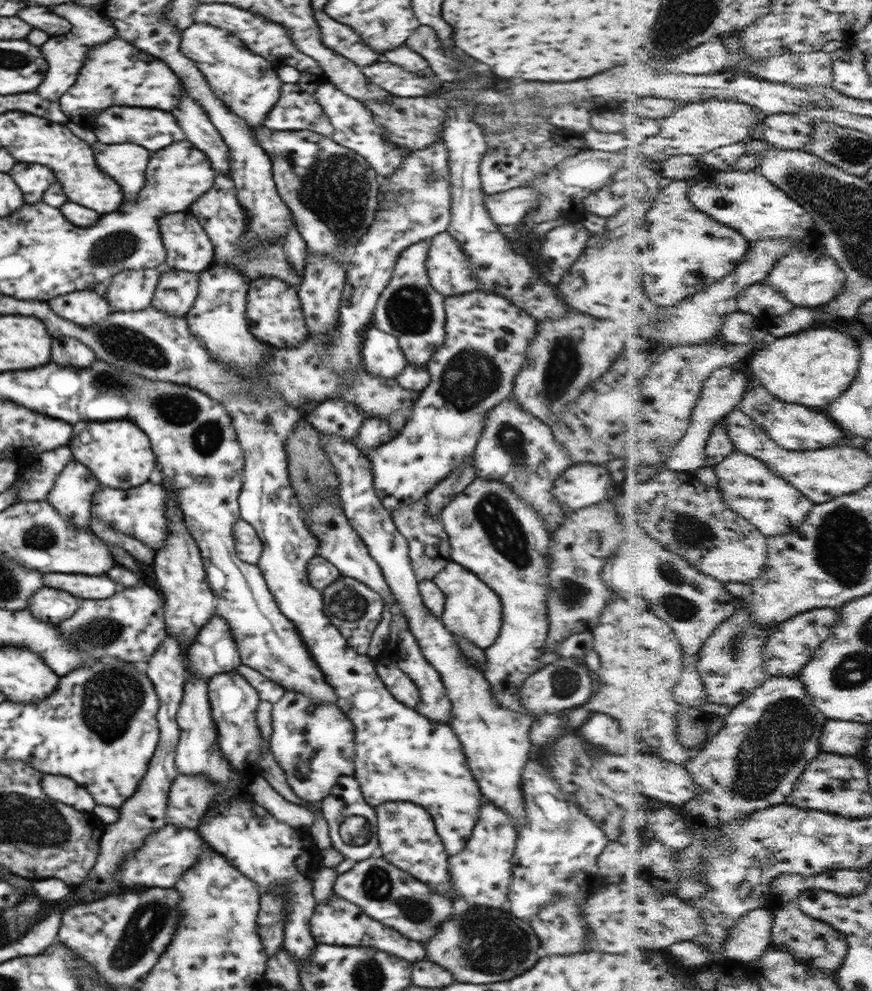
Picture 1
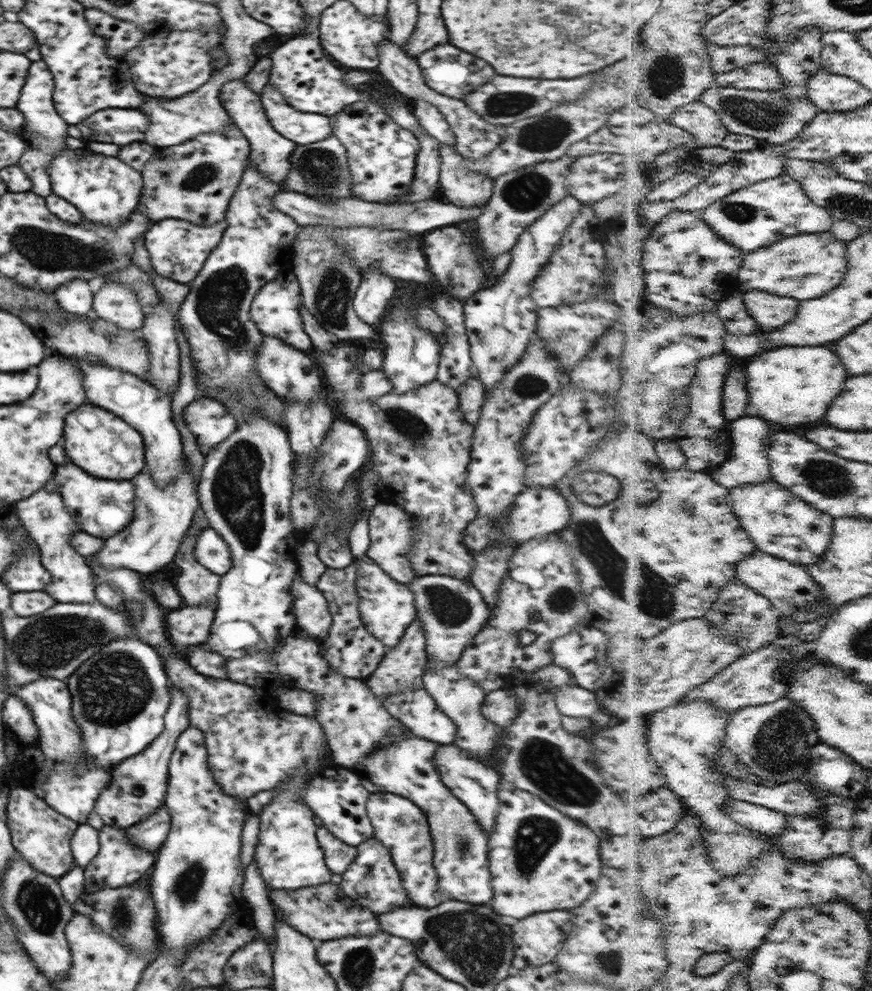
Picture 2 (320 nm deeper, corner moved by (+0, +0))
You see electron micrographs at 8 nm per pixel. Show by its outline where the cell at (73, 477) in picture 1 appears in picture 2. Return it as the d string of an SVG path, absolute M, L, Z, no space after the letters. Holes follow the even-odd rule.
M54 476L42 489L20 500L14 508L23 528L26 528L28 535L34 538L33 542L38 546L42 566L52 575L51 581L45 586L45 591L58 603L94 602L96 578L85 563L85 557L78 554L71 545L74 534L80 532L80 528L77 527L72 515L68 514L64 499L54 483Z

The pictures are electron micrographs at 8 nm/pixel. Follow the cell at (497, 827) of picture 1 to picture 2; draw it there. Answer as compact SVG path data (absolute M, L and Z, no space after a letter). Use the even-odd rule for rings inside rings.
M454 744L440 746L433 760L435 760L435 769L443 784L448 786L454 796L457 796L471 810L482 825L484 832L489 836L498 812L497 790L502 779L499 771L495 767L490 768L476 760L466 750L460 750L460 747Z

